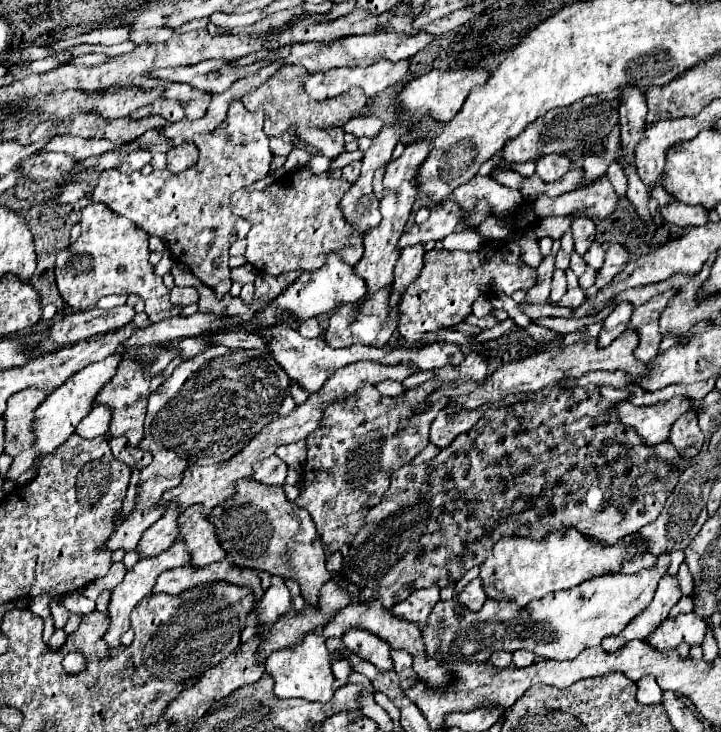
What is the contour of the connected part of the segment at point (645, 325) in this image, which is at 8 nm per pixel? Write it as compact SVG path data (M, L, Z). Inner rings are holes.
M676 290L664 292L648 300L646 304L634 306L628 328L638 334L638 346L634 350L634 356L640 358L642 362L650 362L650 358L656 356L658 346L660 346L660 332L658 332L658 316L666 308L670 296L674 296ZM652 344L652 346L650 346Z

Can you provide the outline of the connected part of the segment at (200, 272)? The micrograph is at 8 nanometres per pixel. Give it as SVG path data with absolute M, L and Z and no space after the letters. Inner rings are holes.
M234 102L226 120L216 130L194 136L200 158L192 168L180 174L152 170L148 176L140 172L122 174L118 170L104 170L92 192L92 200L104 202L110 210L122 214L146 234L162 238L174 260L184 264L218 298L222 298L232 286L228 248L232 242L246 238L250 230L246 218L232 216L230 198L236 190L266 178L272 160L262 124L262 112L248 112L240 102Z

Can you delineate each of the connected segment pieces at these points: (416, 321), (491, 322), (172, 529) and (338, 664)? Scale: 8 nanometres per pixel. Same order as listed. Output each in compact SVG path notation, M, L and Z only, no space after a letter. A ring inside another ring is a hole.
M486 240L486 244L474 252L466 250L430 250L424 254L424 268L420 276L404 292L398 306L398 332L408 342L418 342L426 332L450 328L460 324L470 312L472 302L484 294L484 288L492 292L504 292L512 296L516 290L528 290L536 282L536 270L522 264L508 264L504 260L508 240Z
M492 313L486 315L484 318L476 318L475 316L468 316L464 322L477 326L481 329L491 328L498 323L498 320L492 315Z
M168 508L162 518L158 522L154 522L144 536L138 542L138 552L142 558L146 556L156 556L160 552L164 552L166 548L170 548L170 544L176 542L178 534L178 508Z
M332 652L332 672L334 672L340 686L346 684L346 678L350 674L350 664L342 656L338 656L338 652Z

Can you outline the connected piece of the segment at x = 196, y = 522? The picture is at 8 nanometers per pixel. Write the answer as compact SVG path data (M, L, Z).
M190 506L180 516L180 534L186 540L188 552L192 554L192 566L200 568L218 560L224 560L218 536L214 536L214 524L202 516L202 506Z

